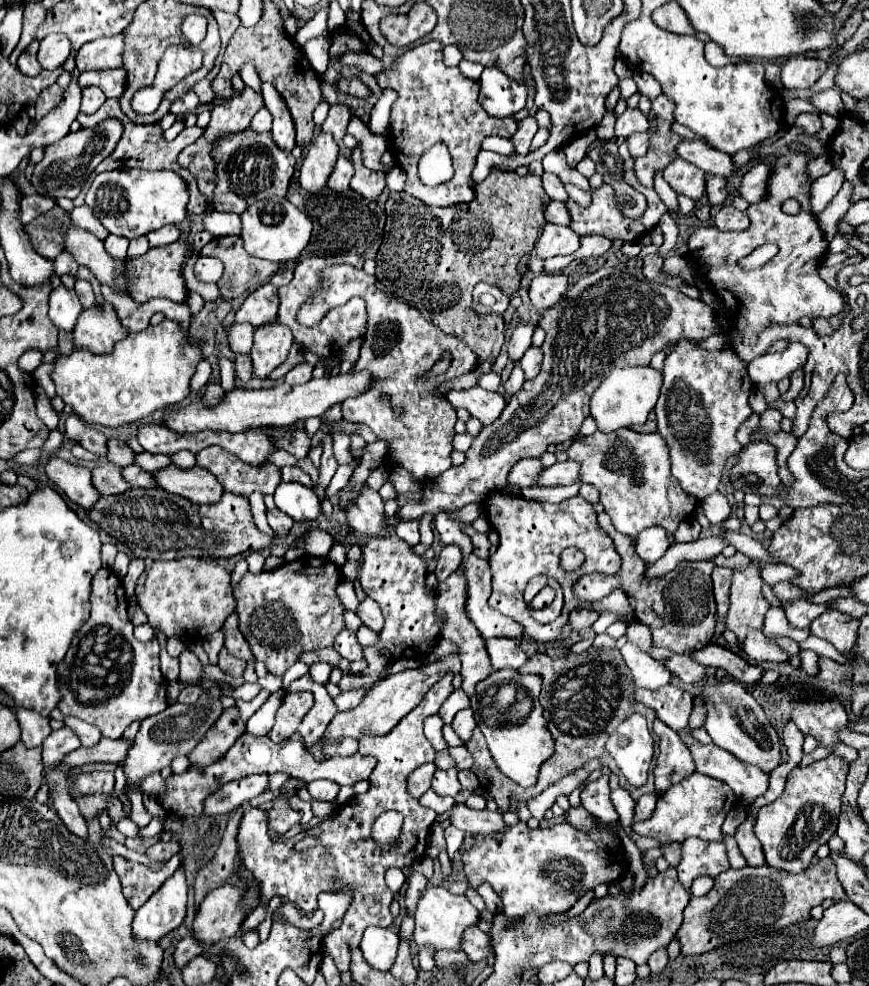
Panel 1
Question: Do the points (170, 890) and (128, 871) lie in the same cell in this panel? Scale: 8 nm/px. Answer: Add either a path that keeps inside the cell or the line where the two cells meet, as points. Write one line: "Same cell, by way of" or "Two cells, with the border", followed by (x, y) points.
Two cells, with the border (135, 911), (140, 906), (143, 906), (150, 899), (150, 896), (157, 892), (158, 888), (168, 878), (174, 875), (178, 868), (182, 867)

